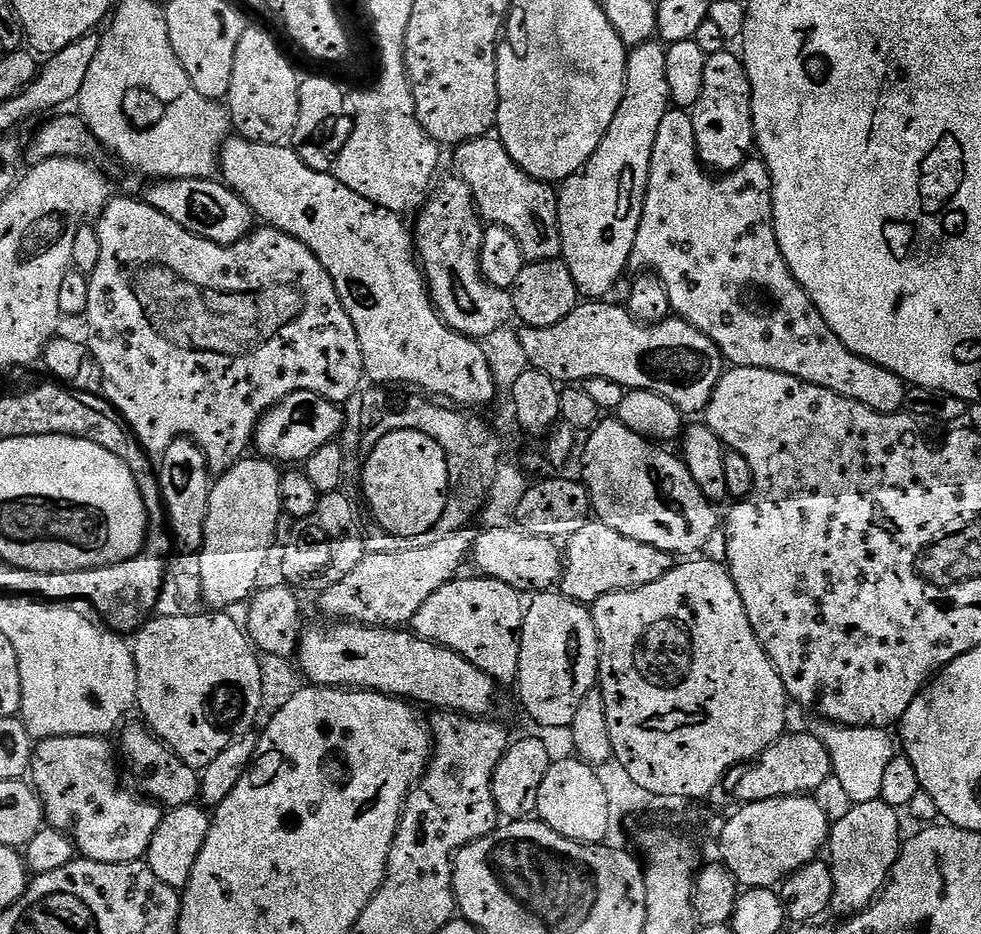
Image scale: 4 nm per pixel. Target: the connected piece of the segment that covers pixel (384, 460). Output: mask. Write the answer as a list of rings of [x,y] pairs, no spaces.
[[[399,428],[386,434],[367,453],[362,476],[362,496],[368,499],[371,519],[390,535],[402,538],[424,534],[442,516],[446,506],[448,471],[442,446],[415,428]]]

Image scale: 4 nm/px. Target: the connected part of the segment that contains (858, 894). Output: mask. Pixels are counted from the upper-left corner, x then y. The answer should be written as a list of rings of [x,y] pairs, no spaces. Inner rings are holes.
[[[885,800],[852,804],[845,816],[835,817],[828,833],[826,852],[832,855],[834,878],[831,911],[852,914],[872,903],[888,883],[902,847],[900,816]]]

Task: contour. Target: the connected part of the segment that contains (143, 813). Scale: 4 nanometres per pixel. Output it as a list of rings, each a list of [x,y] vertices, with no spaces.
[[[59,736],[39,741],[32,754],[30,783],[40,795],[47,827],[66,834],[83,859],[107,864],[144,860],[148,855],[150,838],[158,830],[162,808],[157,801],[135,791],[127,792],[116,773],[116,752],[111,739],[102,736]]]

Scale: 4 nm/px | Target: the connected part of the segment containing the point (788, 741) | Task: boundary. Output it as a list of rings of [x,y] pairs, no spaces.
[[[811,731],[791,732],[779,736],[761,756],[743,765],[735,773],[737,776],[732,784],[732,792],[740,802],[752,804],[770,798],[812,794],[815,788],[822,787],[830,780],[832,763],[830,754],[826,754],[826,746],[822,746],[822,742],[818,742]]]

